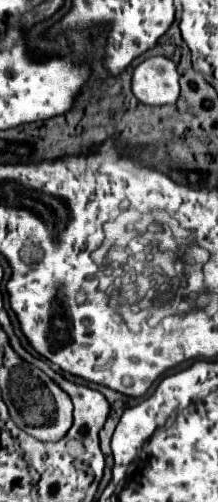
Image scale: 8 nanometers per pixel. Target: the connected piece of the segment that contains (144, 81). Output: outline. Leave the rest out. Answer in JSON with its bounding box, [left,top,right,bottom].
[133,56,179,106]

